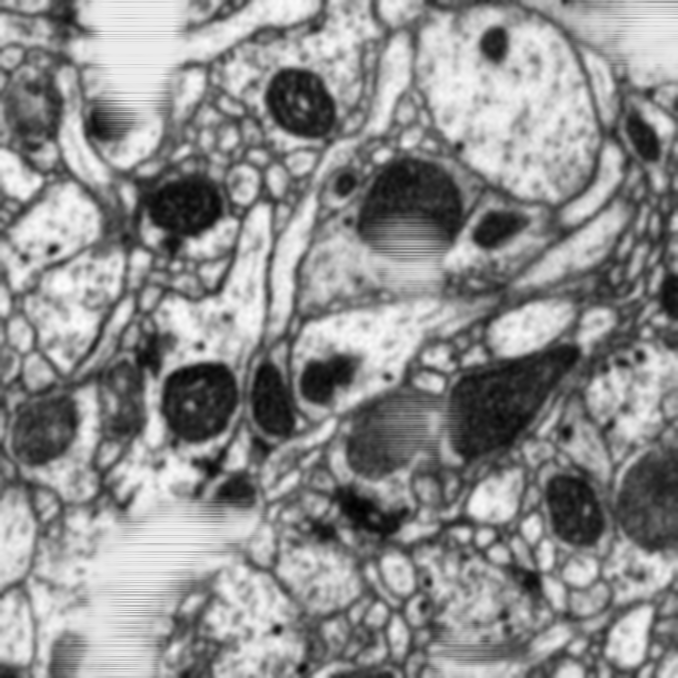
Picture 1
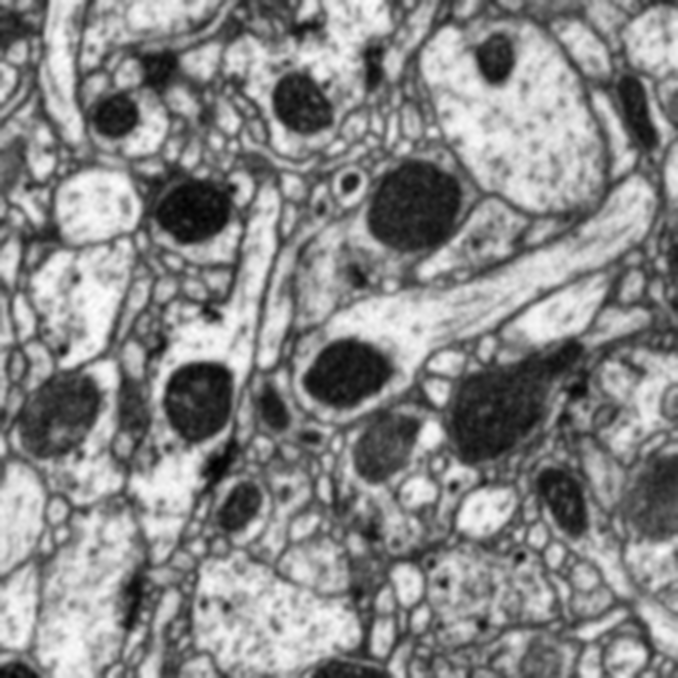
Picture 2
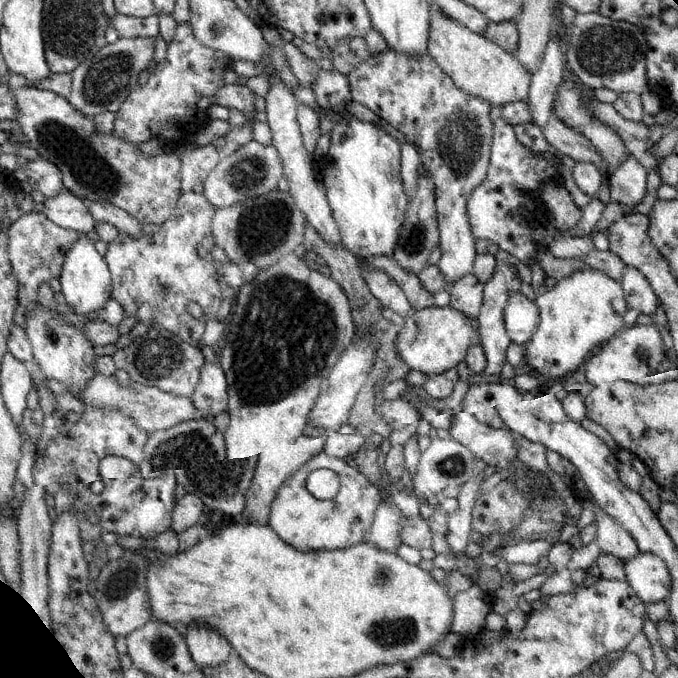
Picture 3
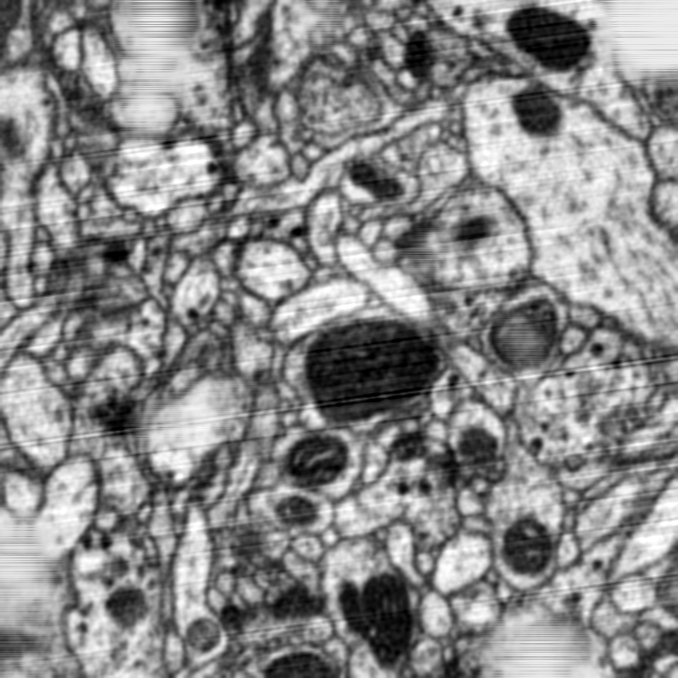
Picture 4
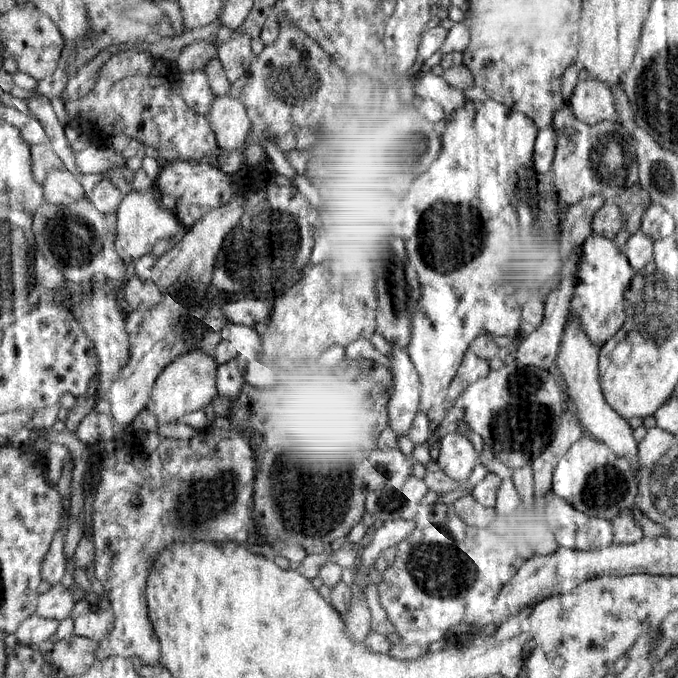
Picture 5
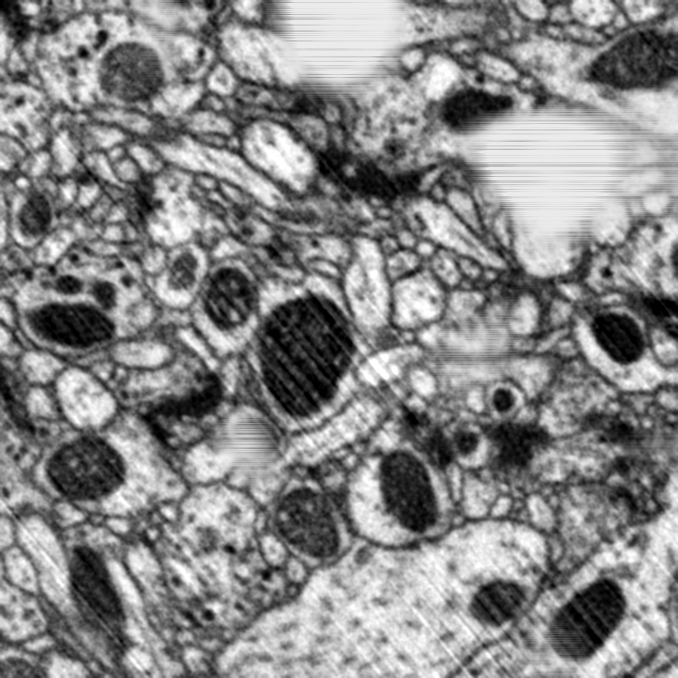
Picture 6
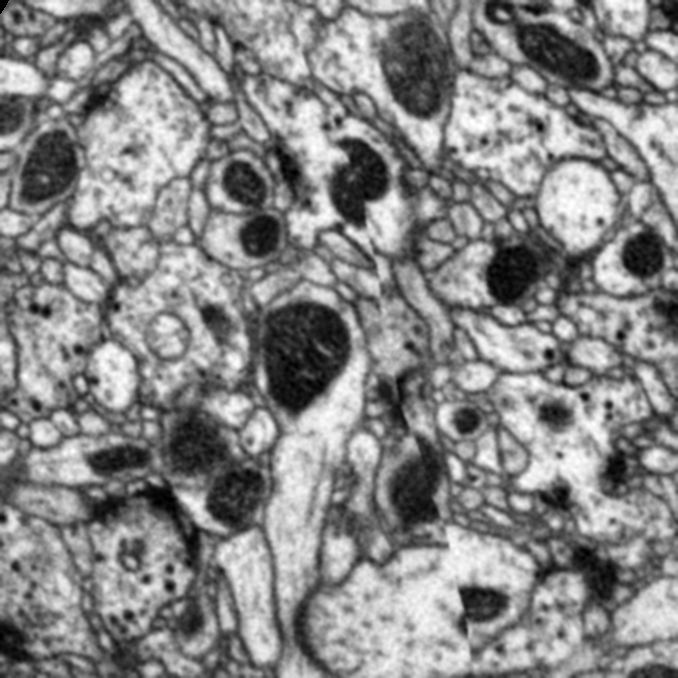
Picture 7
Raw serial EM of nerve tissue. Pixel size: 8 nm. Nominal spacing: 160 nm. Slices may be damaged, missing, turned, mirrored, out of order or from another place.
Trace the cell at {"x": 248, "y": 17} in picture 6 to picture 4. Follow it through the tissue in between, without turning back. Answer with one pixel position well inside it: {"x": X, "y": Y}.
{"x": 23, "y": 495}

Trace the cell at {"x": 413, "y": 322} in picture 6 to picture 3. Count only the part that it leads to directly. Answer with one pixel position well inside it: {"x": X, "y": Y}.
{"x": 433, "y": 340}

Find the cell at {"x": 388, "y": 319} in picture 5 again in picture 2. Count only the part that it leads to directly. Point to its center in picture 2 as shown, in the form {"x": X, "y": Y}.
{"x": 278, "y": 415}

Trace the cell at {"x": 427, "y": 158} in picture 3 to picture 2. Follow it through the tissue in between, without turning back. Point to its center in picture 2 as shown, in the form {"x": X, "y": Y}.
{"x": 69, "y": 430}

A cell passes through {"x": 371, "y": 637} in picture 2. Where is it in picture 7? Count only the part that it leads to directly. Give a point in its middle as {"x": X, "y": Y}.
{"x": 78, "y": 248}

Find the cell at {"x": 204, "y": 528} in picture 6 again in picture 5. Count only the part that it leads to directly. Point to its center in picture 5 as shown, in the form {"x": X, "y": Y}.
{"x": 43, "y": 358}

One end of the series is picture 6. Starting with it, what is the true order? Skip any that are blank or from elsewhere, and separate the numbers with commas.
6, 4, 3, 7, 2, 1, 5

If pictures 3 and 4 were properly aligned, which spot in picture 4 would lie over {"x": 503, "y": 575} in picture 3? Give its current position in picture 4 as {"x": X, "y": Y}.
{"x": 399, "y": 65}

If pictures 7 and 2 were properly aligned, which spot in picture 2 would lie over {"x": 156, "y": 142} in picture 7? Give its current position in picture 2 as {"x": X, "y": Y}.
{"x": 257, "y": 607}

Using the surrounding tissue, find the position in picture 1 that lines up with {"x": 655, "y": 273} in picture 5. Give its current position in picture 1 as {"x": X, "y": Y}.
{"x": 9, "y": 319}

